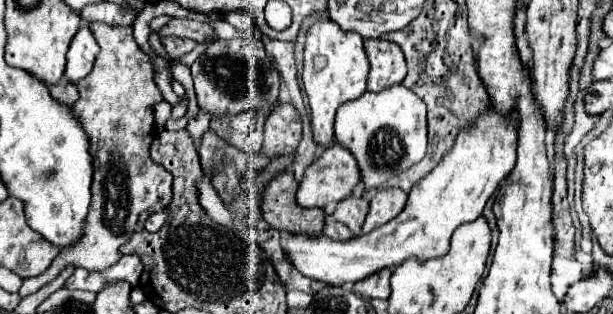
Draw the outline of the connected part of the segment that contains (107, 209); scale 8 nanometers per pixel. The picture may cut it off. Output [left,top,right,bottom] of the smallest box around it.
[18,23,172,297]

